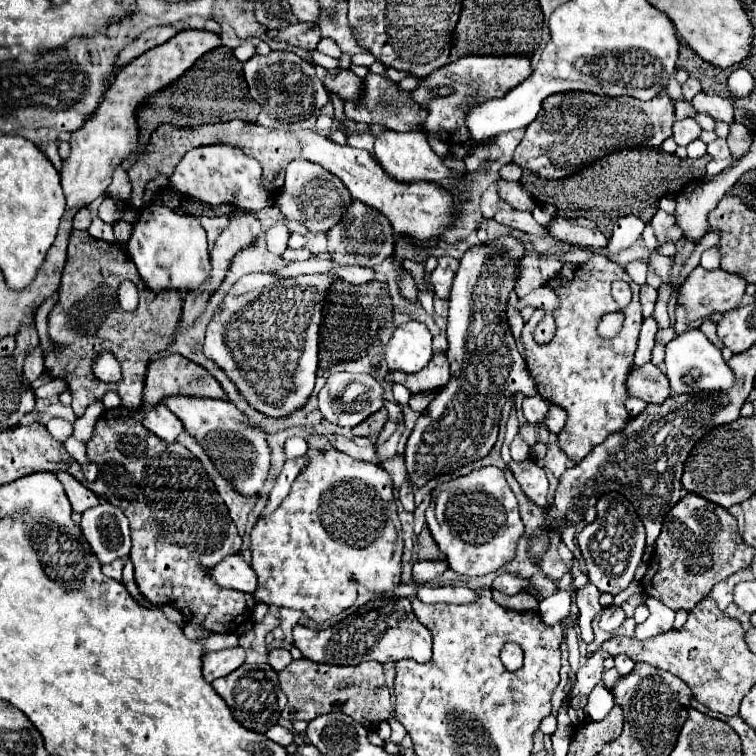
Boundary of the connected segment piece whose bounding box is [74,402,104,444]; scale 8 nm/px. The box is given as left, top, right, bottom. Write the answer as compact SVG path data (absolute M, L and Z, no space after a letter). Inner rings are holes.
M100 402L90 404L88 410L86 410L86 414L74 422L74 438L86 444L86 440L90 440L90 436L94 432L94 424L98 422L98 416L102 412L104 412L104 406Z

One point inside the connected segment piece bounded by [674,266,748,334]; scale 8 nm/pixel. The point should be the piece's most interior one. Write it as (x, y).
(705, 291)

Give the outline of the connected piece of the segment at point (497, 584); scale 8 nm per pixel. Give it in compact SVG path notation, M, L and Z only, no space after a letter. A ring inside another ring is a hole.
M500 574L500 576L494 580L492 588L500 590L502 594L516 594L516 592L522 592L524 588L528 588L528 584L530 584L528 580L518 578L518 576L514 576L514 574Z

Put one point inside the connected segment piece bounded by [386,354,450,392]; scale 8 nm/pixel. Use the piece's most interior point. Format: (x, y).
(436, 374)

